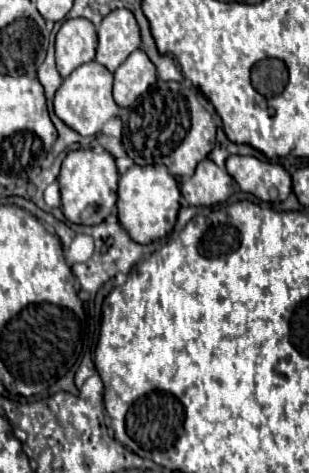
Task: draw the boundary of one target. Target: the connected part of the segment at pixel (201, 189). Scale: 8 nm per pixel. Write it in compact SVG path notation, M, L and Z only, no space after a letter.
M205 158L197 164L195 174L181 184L181 196L193 206L213 206L231 196L231 184L233 178L227 170Z

